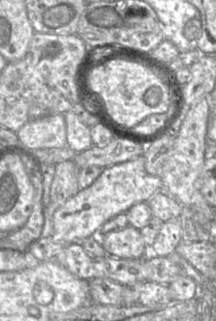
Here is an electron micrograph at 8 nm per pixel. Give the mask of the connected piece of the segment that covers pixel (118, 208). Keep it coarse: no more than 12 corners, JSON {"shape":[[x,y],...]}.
{"shape":[[143,156],[106,167],[53,214],[64,244],[161,189]]}

